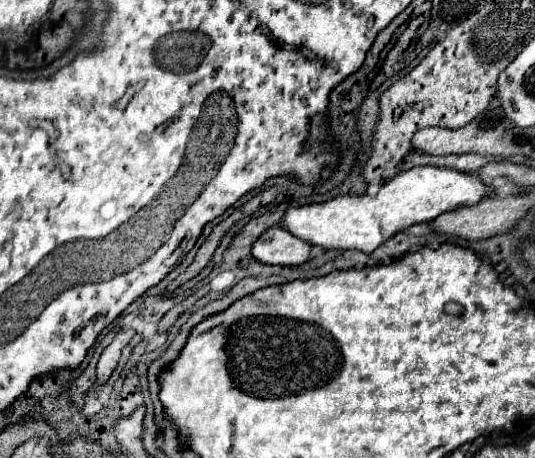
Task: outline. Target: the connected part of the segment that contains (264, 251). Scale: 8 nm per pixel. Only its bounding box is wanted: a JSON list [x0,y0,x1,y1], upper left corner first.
[253,228,313,266]

